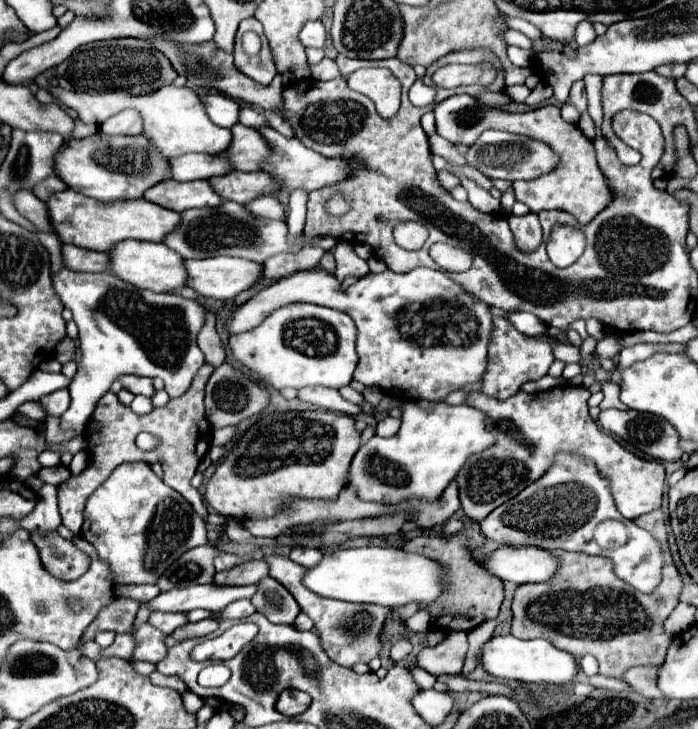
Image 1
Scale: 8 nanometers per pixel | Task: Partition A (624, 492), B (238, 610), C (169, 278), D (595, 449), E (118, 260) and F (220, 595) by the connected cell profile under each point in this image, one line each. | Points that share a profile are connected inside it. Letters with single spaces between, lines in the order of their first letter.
A D
B
C E
F

